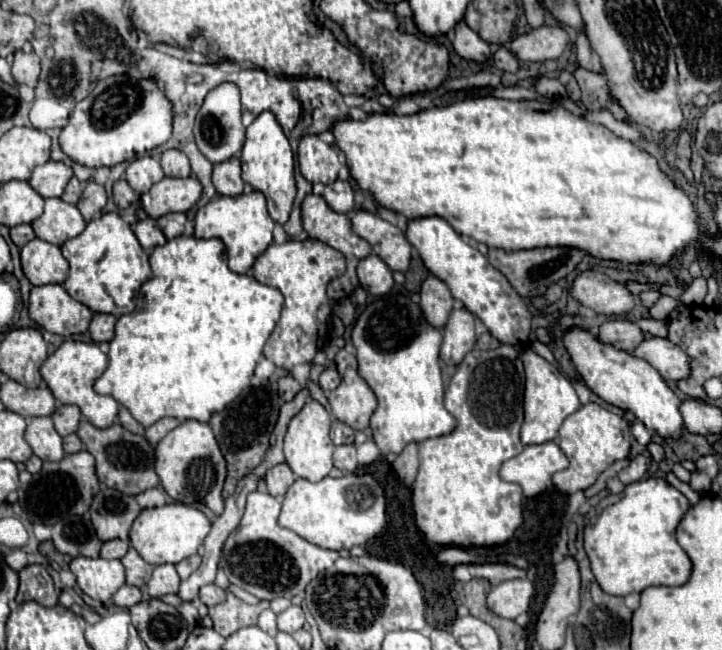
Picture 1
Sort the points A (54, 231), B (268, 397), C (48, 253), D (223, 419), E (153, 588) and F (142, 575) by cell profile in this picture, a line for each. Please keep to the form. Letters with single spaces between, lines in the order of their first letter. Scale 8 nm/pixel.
A
B D
C
E
F

